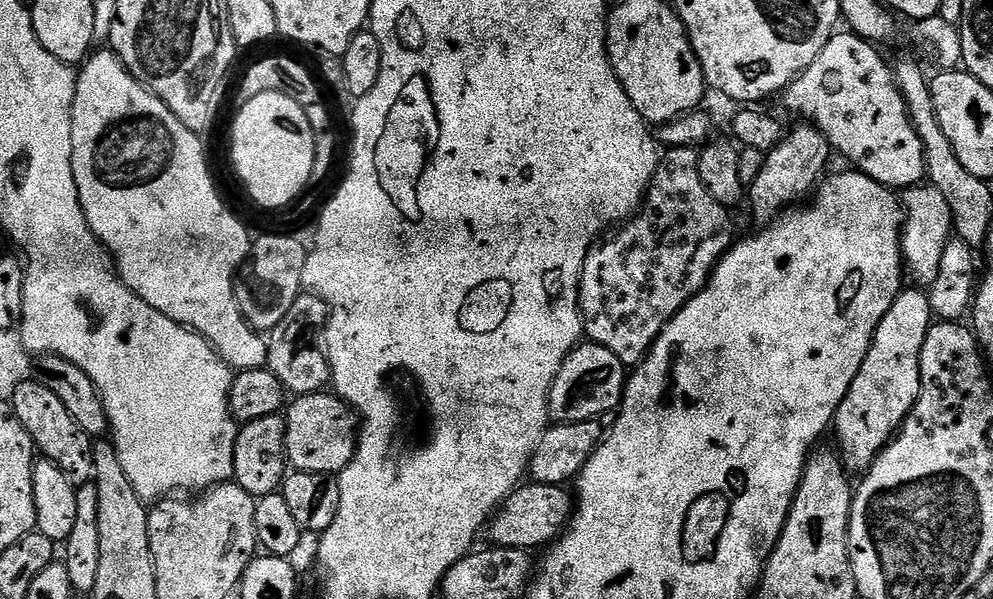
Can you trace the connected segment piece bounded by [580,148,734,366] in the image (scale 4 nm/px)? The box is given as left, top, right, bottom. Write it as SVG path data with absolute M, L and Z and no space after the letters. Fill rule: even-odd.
M669 148L648 186L646 203L640 211L603 242L588 252L580 279L580 315L584 317L584 336L598 346L606 346L614 358L626 366L641 364L654 346L658 334L689 300L707 286L713 270L734 243L729 209L702 186L698 174L700 158L695 148Z

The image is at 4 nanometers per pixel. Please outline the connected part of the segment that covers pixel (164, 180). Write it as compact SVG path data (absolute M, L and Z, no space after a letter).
M96 50L93 51L86 60L84 60L76 77L76 93L74 94L74 110L72 111L72 165L74 166L74 182L78 186L78 194L80 195L80 201L82 202L82 210L88 219L90 230L100 239L101 244L103 244L104 247L112 253L114 267L120 279L123 280L124 284L130 290L134 290L134 294L141 296L154 310L158 310L162 314L166 314L166 318L170 318L174 322L178 322L182 327L190 328L200 336L206 337L209 344L216 349L216 352L220 355L220 358L225 360L225 362L228 363L228 365L230 365L233 369L243 370L246 368L262 368L265 367L268 362L268 341L263 335L258 334L256 329L251 328L248 325L246 318L242 314L242 310L236 301L236 278L244 261L247 260L250 255L250 239L248 240L248 232L244 229L243 222L240 221L239 218L236 217L226 205L224 205L224 200L220 197L220 192L216 189L215 182L212 181L212 172L208 169L208 156L204 153L204 144L200 140L203 139L201 139L197 133L191 132L187 126L184 125L182 121L180 121L180 119L178 119L178 117L176 117L174 113L172 113L171 110L168 109L167 106L153 94L153 92L151 92L149 88L142 87L139 82L137 82L135 78L128 73L126 66L123 62L121 62L121 60L119 60L118 57L116 57L115 52L111 50L98 52L98 50Z

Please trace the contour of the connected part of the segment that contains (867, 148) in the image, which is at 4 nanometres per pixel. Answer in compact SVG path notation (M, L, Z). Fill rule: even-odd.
M851 30L837 31L826 42L826 46L822 46L822 54L818 54L818 58L810 62L808 69L784 89L784 108L796 116L804 116L800 118L819 128L828 139L833 153L841 152L852 163L849 165L855 171L874 178L874 182L889 190L915 188L925 183L928 171L922 138L918 138L912 119L908 117L908 107L902 98L900 87L896 85L895 73L890 64L888 68L887 62L880 57L880 52L877 45Z

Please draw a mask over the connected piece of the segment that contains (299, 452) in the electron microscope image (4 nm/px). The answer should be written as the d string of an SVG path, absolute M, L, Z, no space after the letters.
M331 391L298 396L287 405L286 450L288 463L297 472L339 474L354 458L357 439L358 417L355 411Z

